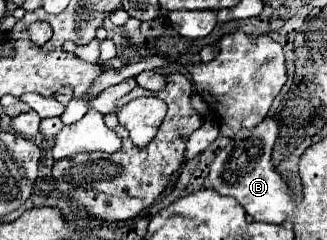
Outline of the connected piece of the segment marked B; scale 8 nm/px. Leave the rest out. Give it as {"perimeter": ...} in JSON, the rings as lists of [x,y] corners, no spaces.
{"perimeter":[[[264,119],[252,131],[242,129],[234,139],[226,141],[222,151],[216,155],[212,163],[212,171],[208,175],[208,187],[220,195],[236,199],[254,221],[262,223],[284,223],[290,219],[294,211],[294,201],[290,197],[288,185],[280,179],[272,165],[272,147],[278,137],[278,125],[274,119]]]}

